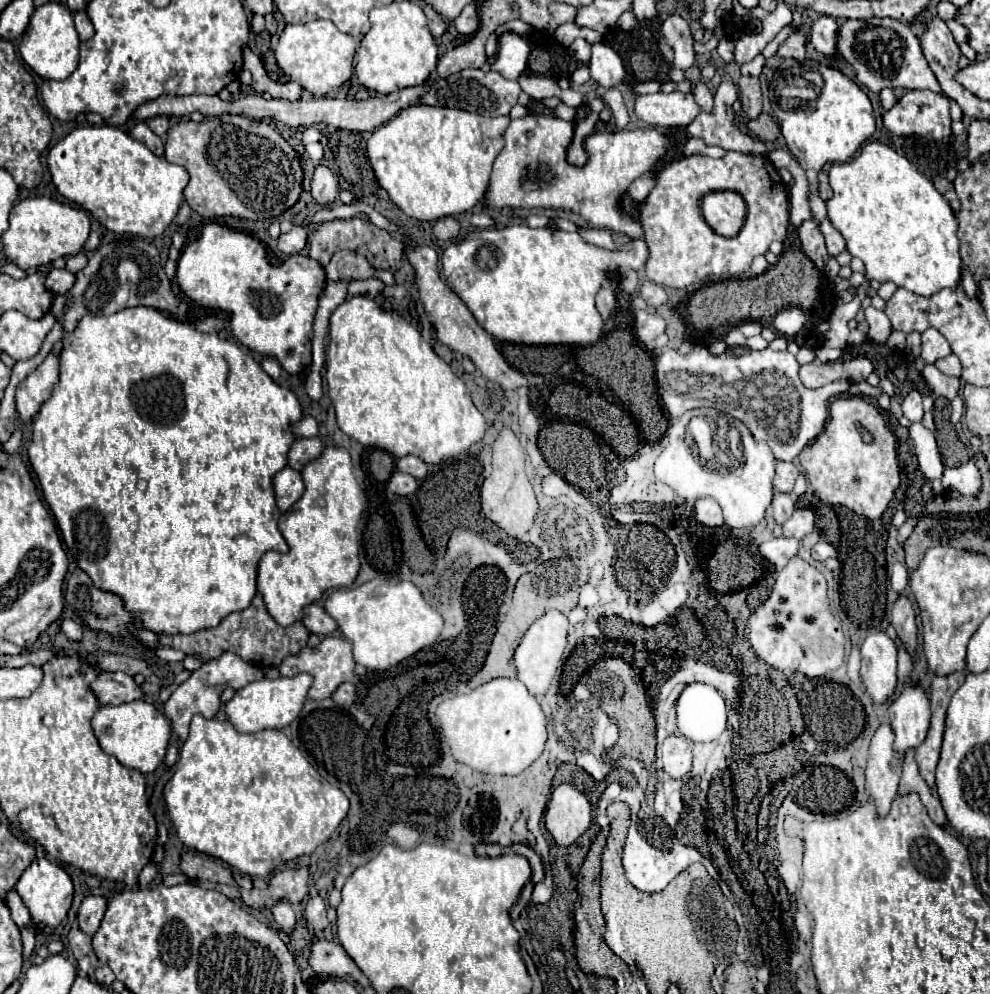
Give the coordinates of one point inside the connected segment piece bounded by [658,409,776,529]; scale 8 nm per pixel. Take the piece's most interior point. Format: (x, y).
(741, 482)

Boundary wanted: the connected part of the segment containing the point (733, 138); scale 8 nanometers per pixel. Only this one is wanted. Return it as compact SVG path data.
M724 81L716 95L714 95L714 111L712 113L701 112L695 120L682 131L678 131L680 137L700 137L708 145L718 145L726 151L744 151L754 155L768 155L768 149L764 143L754 143L750 137L744 137L740 129L732 125L732 103L738 99L738 87L732 81Z

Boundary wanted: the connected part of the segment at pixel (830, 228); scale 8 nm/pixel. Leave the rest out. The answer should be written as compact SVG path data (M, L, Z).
M828 217L820 223L820 231L822 231L824 239L826 239L826 247L828 247L828 253L832 257L838 255L838 253L842 253L846 249L846 241L844 241L842 233L828 221Z

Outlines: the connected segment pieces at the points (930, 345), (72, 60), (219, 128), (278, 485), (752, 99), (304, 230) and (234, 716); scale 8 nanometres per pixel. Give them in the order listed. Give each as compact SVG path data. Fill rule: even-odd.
M926 329L922 333L922 359L926 363L936 363L938 359L948 357L950 353L952 351L948 341L936 329Z
M46 3L34 11L24 31L22 43L20 43L20 55L26 61L26 65L30 65L30 69L40 77L64 79L76 69L78 45L80 45L80 39L68 7L64 7L62 3Z
M226 113L222 117L204 117L200 123L180 121L168 129L164 157L168 163L186 167L186 171L192 175L192 189L184 189L184 197L192 211L202 217L238 217L248 221L274 219L286 209L294 207L302 193L304 169L300 165L300 155L276 131L274 125L262 125L260 119L246 115Z
M284 467L274 477L274 493L276 493L276 505L282 513L286 513L304 493L304 479L300 471L292 467Z
M740 77L738 81L740 87L740 101L742 101L742 111L748 115L748 119L758 119L762 109L762 91L760 91L760 81L758 77Z
M305 224L294 226L294 229L286 235L278 237L278 249L286 255L300 253L306 247L308 241L308 226Z
M300 673L294 677L276 677L276 679L262 679L246 685L244 689L236 691L236 695L226 703L224 711L228 721L240 733L258 733L264 729L282 729L290 725L302 711L308 689L312 687L312 675Z

